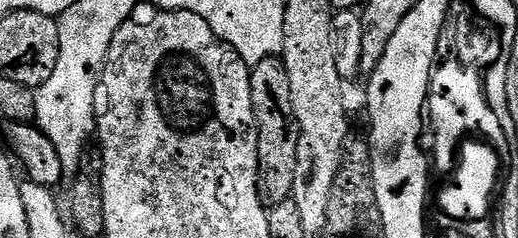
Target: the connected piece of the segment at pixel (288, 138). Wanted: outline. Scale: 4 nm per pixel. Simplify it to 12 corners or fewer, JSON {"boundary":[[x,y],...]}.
{"boundary":[[282,59],[254,65],[262,200],[293,196],[299,134]]}

